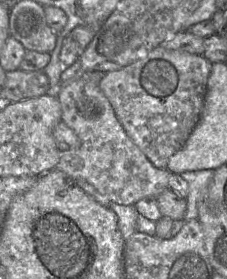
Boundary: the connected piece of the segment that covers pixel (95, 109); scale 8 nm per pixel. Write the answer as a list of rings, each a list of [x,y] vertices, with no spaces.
[[[87,77],[62,82],[53,91],[61,105],[61,120],[80,139],[80,146],[69,151],[60,151],[56,169],[73,180],[91,184],[112,203],[135,205],[146,198],[157,198],[169,187],[170,172],[155,167],[139,147],[129,138],[118,121],[114,110],[96,83]]]

